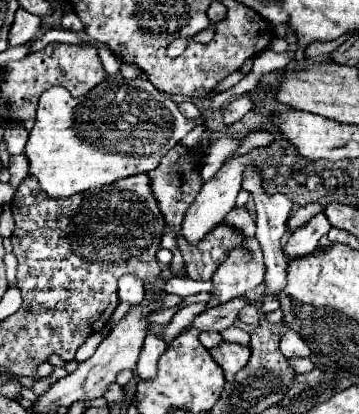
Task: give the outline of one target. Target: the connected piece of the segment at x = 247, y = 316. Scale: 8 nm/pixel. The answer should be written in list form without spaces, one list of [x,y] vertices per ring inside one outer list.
[[[245,305],[241,311],[239,311],[239,319],[247,325],[251,323],[259,323],[259,311],[255,305]]]

